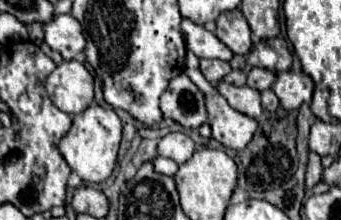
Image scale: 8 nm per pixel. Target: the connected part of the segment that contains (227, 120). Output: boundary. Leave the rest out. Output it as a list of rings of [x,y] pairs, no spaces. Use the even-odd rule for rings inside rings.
[[[187,52],[187,62],[185,62],[185,74],[201,88],[205,94],[205,106],[207,106],[207,116],[211,124],[211,136],[221,142],[227,148],[233,150],[243,150],[255,130],[257,130],[257,120],[237,112],[227,104],[227,100],[217,92],[217,88],[205,80],[205,76],[199,70],[199,58],[193,52]]]

